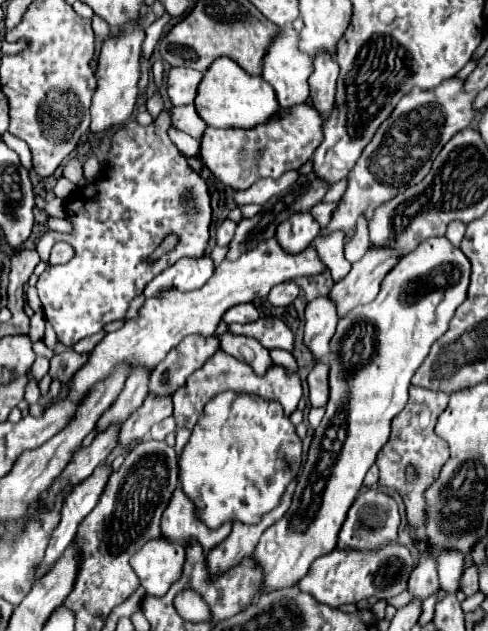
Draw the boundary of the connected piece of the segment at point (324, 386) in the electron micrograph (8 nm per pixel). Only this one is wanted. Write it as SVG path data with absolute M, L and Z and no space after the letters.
M316 363L308 375L308 389L310 389L310 403L312 407L324 407L328 403L328 371L330 367L324 363Z

